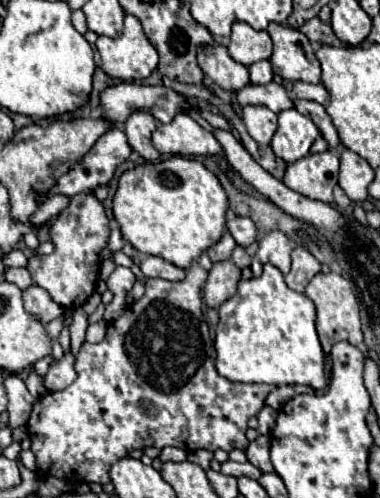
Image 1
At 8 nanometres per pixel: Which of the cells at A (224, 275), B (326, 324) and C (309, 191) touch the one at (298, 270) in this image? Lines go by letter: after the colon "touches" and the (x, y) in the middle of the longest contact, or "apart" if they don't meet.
A: apart
B: touches (310, 280)
C: apart

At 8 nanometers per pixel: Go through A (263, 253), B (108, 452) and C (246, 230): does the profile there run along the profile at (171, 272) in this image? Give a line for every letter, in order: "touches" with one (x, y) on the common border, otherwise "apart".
A: apart
B: touches (169, 280)
C: apart

